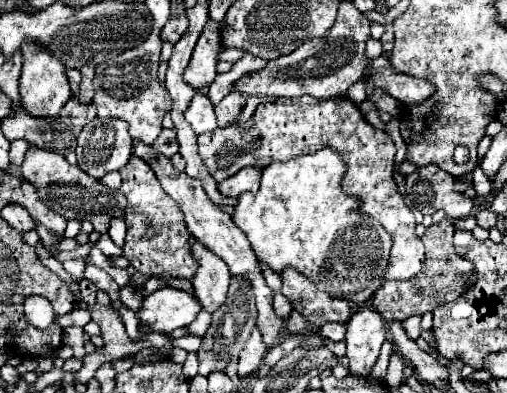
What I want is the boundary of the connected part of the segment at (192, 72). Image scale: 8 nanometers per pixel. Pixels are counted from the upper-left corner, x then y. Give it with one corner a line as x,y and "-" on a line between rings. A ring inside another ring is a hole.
209,19
203,27
203,33
189,61
189,67
185,69
185,81
195,89
209,87
217,75
217,63
219,63
217,57
223,51
221,31
223,25
213,19

